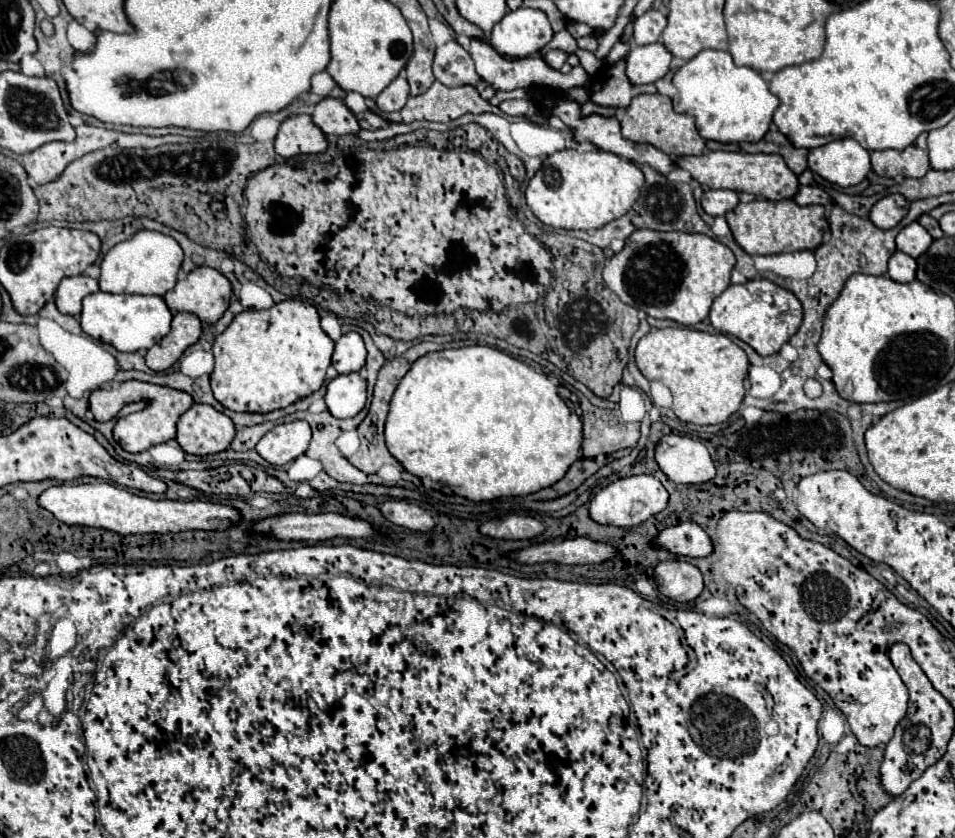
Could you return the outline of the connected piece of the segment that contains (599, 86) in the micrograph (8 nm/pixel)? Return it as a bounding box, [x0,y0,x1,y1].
[591,59,655,107]

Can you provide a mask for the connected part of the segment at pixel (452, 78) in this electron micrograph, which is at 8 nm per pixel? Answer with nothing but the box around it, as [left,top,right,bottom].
[433,41,479,87]

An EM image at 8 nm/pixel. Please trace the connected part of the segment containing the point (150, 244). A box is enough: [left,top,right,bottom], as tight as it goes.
[99,231,183,295]

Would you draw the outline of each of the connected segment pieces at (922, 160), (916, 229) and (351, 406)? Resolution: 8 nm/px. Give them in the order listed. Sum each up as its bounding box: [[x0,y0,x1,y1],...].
[[871,133,931,177],[897,221,933,257],[325,373,367,417]]

